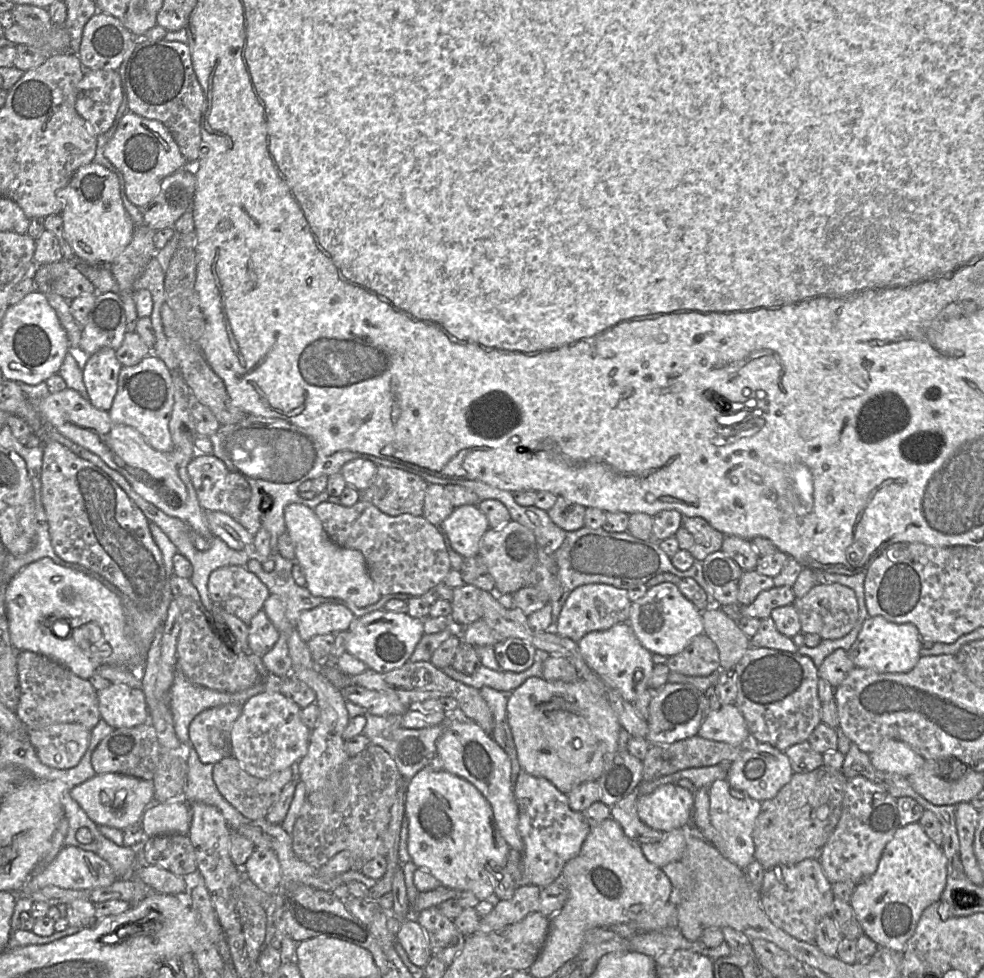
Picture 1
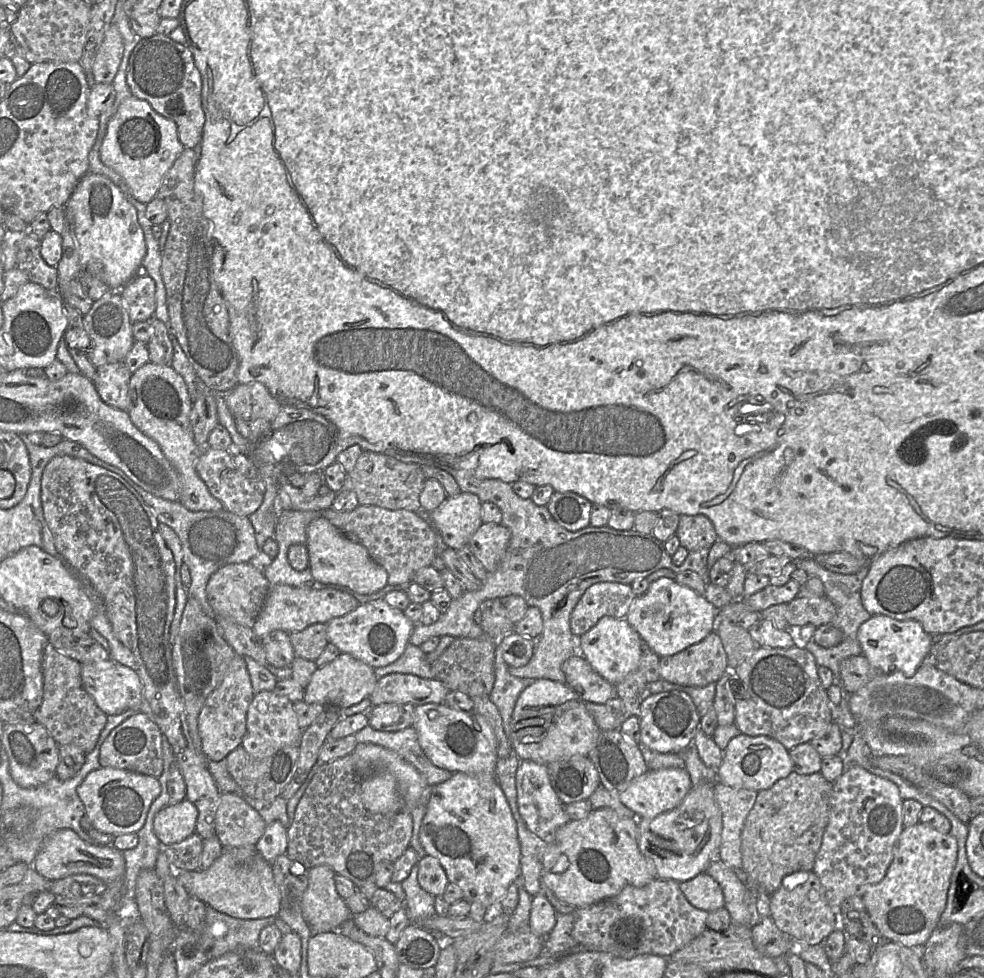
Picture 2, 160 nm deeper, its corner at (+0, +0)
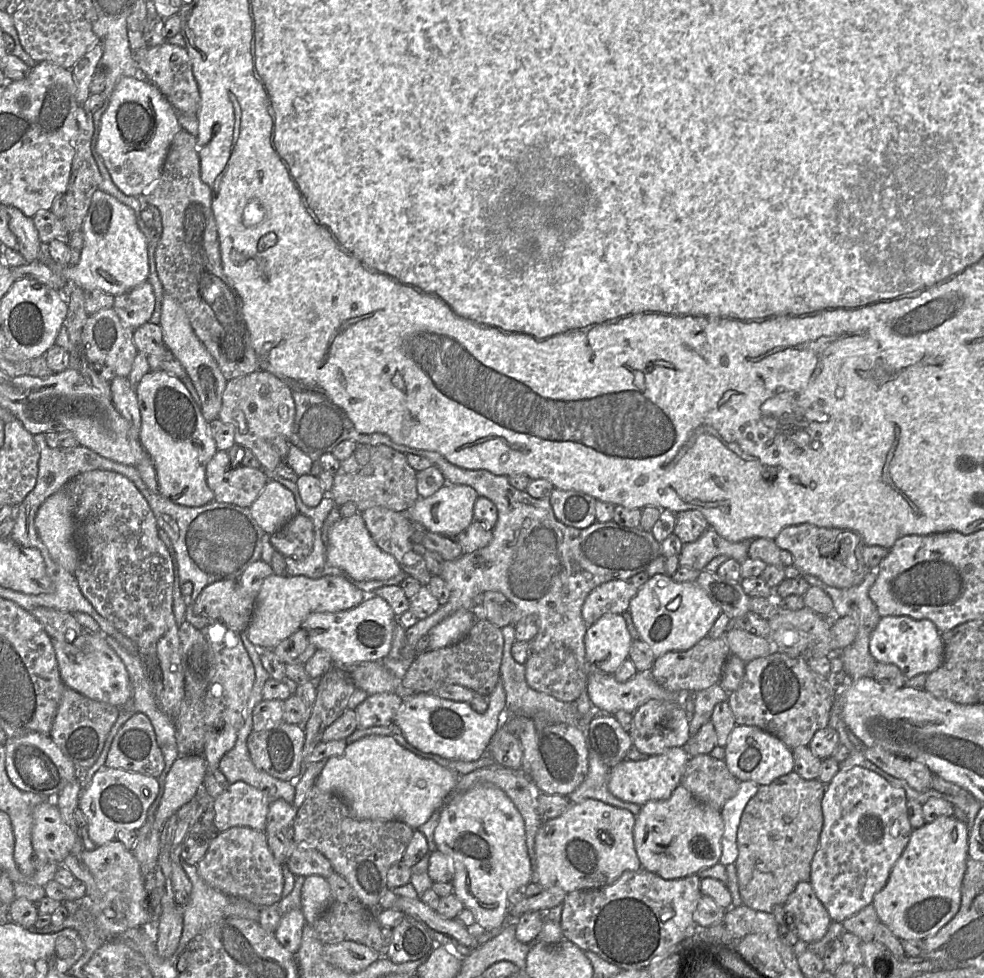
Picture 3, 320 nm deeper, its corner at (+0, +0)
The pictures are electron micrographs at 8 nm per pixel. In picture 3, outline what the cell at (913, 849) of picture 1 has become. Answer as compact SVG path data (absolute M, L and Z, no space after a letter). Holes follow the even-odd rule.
M940 816L932 823L913 829L885 886L873 898L880 922L900 940L924 940L935 935L960 909L968 850L967 824L954 816Z

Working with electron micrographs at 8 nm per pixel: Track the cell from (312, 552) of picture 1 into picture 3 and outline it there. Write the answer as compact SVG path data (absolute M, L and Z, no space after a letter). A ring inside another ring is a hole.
M360 512L341 518L329 529L326 559L330 566L345 571L356 581L387 580L402 571L397 560L374 542Z

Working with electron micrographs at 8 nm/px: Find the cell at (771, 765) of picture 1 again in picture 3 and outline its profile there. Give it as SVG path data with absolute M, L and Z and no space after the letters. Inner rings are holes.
M736 725L725 747L725 763L730 772L741 782L753 781L768 785L777 778L794 771L792 749L776 736L756 726Z

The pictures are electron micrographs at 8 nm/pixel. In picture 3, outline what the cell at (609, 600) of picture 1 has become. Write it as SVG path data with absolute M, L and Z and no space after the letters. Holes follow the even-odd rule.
M614 580L597 586L589 593L582 607L585 623L591 626L607 613L629 611L630 601L638 589L629 580Z

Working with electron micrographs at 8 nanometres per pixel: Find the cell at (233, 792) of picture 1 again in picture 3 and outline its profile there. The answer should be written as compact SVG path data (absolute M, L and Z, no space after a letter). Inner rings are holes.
M283 722L262 731L252 731L247 739L247 747L254 765L279 780L294 782L304 770L303 747L304 729L300 725Z

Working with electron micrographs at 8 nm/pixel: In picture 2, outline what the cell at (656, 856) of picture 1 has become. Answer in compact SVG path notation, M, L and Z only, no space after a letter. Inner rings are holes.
M713 784L692 786L675 808L654 818L639 818L638 845L641 854L654 866L656 878L684 882L705 872L718 857L721 844L722 814L714 797Z

